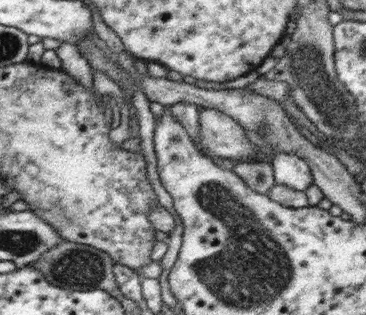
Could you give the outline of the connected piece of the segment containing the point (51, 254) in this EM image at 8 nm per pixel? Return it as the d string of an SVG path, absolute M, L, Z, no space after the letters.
M64 241L53 248L47 249L33 262L27 263L27 266L37 269L48 284L52 284L52 286L58 288L72 291L102 289L108 293L112 293L114 287L116 287L112 273L114 264L112 258L99 249Z

